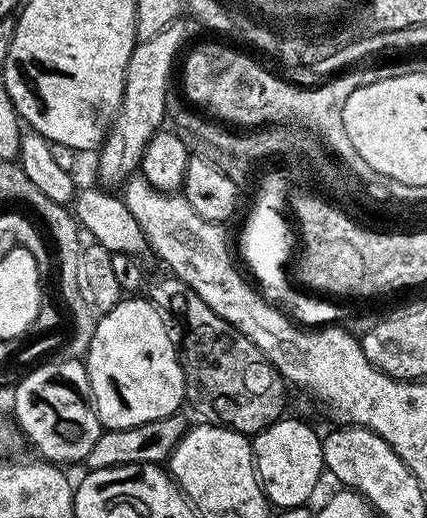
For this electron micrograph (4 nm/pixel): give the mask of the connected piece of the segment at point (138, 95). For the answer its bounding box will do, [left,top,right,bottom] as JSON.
[98,22,185,187]

